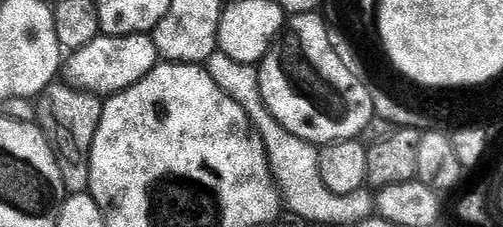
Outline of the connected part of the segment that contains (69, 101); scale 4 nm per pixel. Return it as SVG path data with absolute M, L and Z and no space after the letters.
M55 81L37 96L37 126L42 128L60 165L60 177L71 195L84 195L90 189L90 154L96 129L100 129L103 100L93 91L79 89L69 82Z

